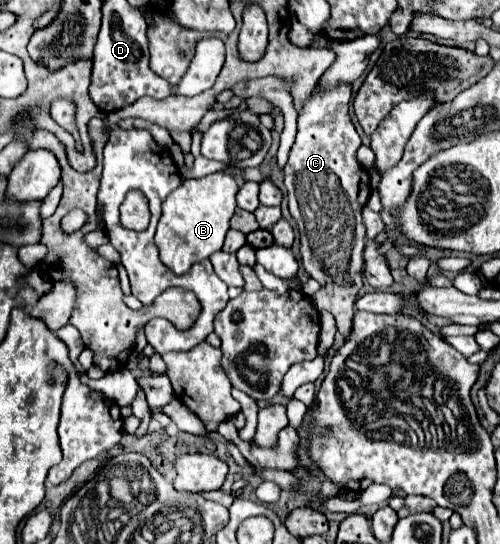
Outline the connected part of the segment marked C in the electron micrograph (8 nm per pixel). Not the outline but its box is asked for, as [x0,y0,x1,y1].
[284,84,370,340]

